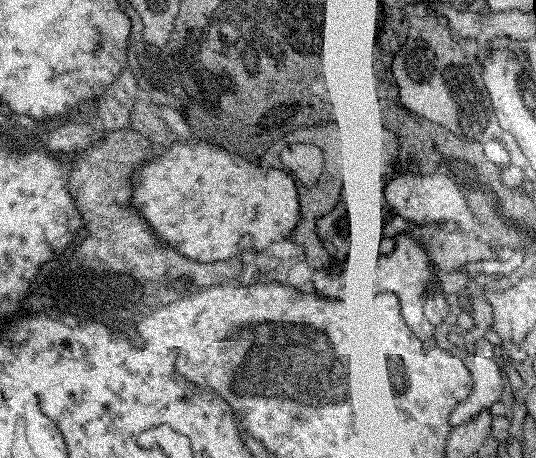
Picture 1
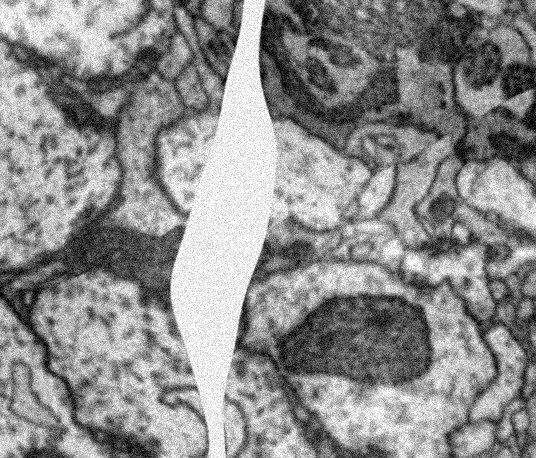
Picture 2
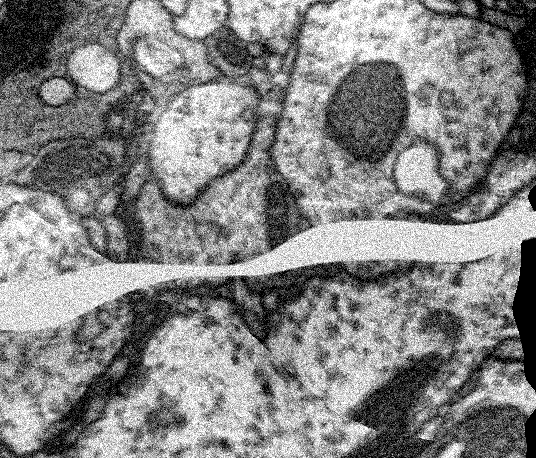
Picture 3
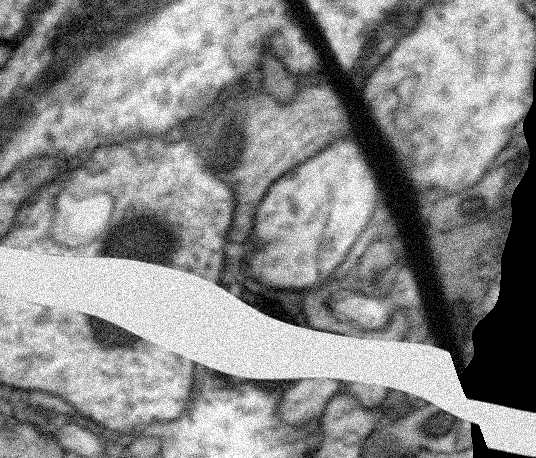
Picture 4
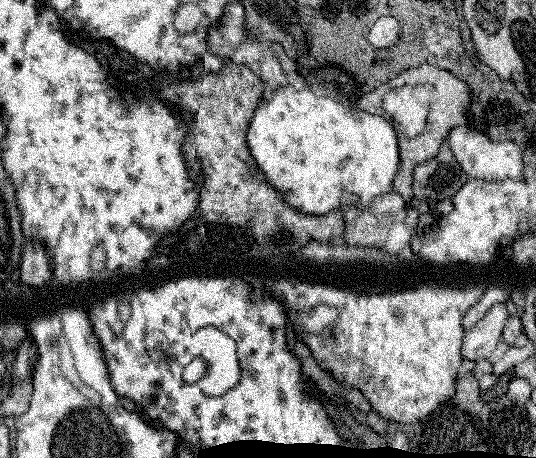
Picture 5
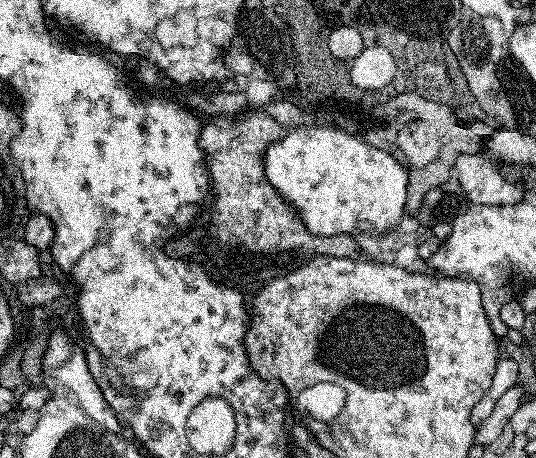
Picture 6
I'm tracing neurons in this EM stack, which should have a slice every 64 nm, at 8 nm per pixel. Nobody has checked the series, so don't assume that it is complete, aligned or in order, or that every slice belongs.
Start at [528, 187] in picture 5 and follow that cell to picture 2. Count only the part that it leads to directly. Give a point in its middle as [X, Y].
[464, 267]

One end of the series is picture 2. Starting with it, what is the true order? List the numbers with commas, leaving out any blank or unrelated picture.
2, 1, 5, 6, 3, 4

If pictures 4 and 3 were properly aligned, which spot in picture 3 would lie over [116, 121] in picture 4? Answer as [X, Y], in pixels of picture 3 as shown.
[393, 291]

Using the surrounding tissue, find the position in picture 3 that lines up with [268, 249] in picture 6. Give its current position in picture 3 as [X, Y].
[262, 214]

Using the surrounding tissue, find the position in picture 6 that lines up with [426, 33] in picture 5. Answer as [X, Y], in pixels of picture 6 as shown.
[412, 67]

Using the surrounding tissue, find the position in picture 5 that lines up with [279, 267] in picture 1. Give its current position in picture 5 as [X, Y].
[375, 227]

